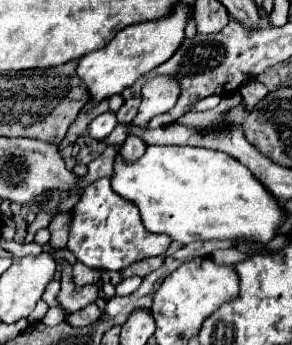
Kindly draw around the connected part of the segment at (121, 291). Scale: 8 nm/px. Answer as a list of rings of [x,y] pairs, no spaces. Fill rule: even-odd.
[[[133,276],[130,278],[124,279],[121,283],[119,283],[116,286],[116,295],[119,296],[126,296],[129,294],[132,294],[134,291],[137,290],[137,288],[142,283],[143,278],[139,276]]]

